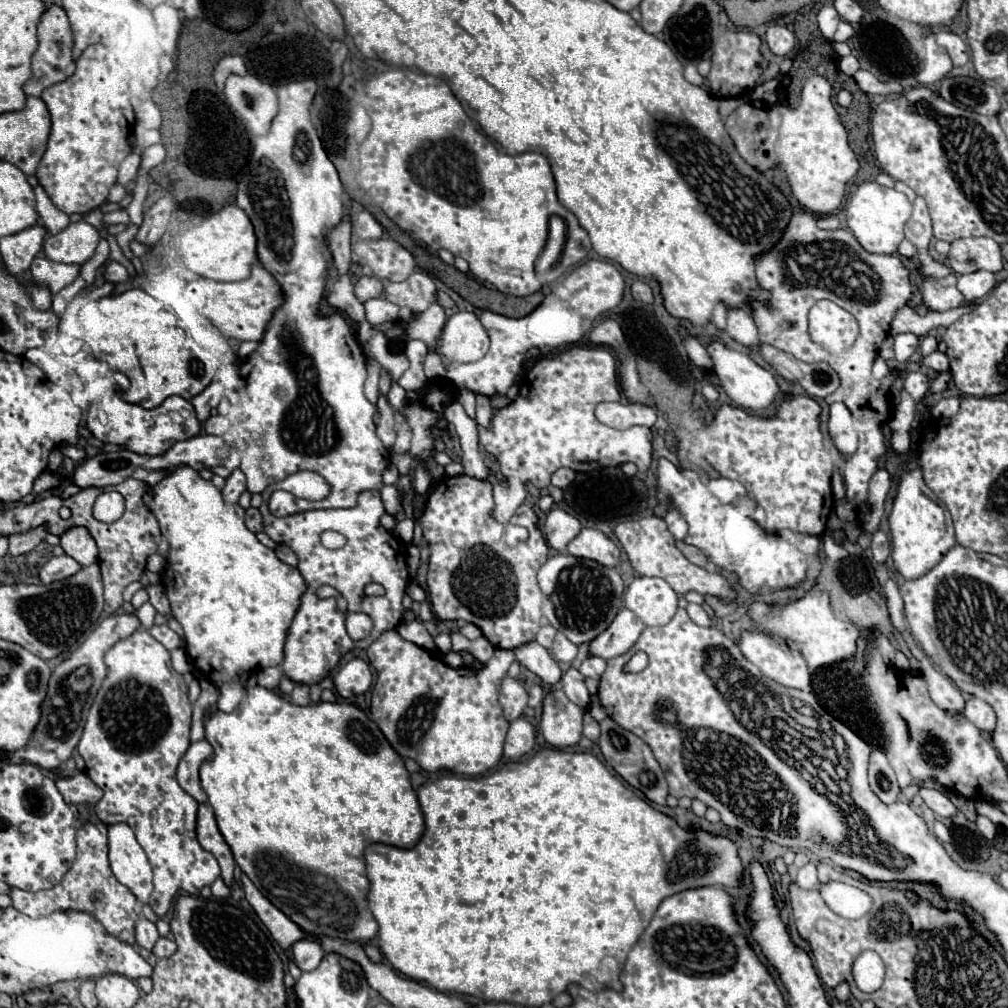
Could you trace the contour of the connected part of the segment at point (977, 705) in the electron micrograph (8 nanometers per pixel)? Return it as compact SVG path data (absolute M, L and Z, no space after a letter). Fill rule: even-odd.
M971 697L971 699L965 703L963 713L965 713L965 717L967 717L975 727L979 727L981 731L991 733L991 731L995 729L995 713L993 713L993 709L991 709L985 701L981 701L981 699L977 699L977 697Z

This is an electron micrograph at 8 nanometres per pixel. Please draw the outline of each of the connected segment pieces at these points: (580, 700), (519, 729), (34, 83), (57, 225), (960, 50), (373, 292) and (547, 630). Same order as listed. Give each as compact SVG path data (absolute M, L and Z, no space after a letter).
M569 667L563 677L561 677L561 685L563 685L563 691L565 695L577 703L581 709L585 709L585 705L589 703L589 691L585 687L585 677L575 669L575 667Z
M519 717L511 723L505 739L505 757L519 759L527 755L535 745L535 729L525 717Z
M51 5L45 13L43 13L43 19L37 27L37 37L39 37L39 47L31 59L31 67L33 67L33 79L23 87L27 95L35 95L39 97L43 89L59 83L59 81L65 81L67 77L73 75L75 71L75 63L71 59L71 49L73 49L73 35L71 35L71 27L69 27L69 21L67 21L67 15L61 7L57 5Z
M33 181L35 187L35 195L37 195L37 213L41 215L43 225L51 231L51 233L59 233L61 229L65 229L65 225L69 225L69 215L63 213L61 209L57 209L51 199L47 197L47 193L41 189L41 185L37 185Z
M943 29L943 31L935 33L935 39L937 39L937 43L941 47L947 49L947 53L949 53L949 57L953 61L953 67L963 67L969 61L969 49L967 49L967 45L955 33Z
M365 275L355 283L355 295L359 301L367 301L371 297L379 297L383 293L383 283L381 279L373 277L373 275Z
M543 625L543 627L539 629L539 633L537 633L535 641L537 641L539 645L543 645L545 649L549 649L549 647L551 647L551 643L553 643L555 633L557 633L557 629L553 629L553 625Z

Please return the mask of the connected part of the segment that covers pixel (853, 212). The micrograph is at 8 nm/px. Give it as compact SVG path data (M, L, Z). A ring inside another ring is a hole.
M875 181L861 183L845 205L845 221L847 227L853 231L853 235L857 237L857 241L869 253L885 253L885 255L897 253L897 247L903 241L903 227L911 217L911 213L913 203L903 193L883 187Z

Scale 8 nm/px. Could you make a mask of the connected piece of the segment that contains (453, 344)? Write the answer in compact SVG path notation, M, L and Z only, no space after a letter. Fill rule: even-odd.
M467 311L451 315L443 327L439 355L447 363L479 361L489 351L489 335L481 321Z

